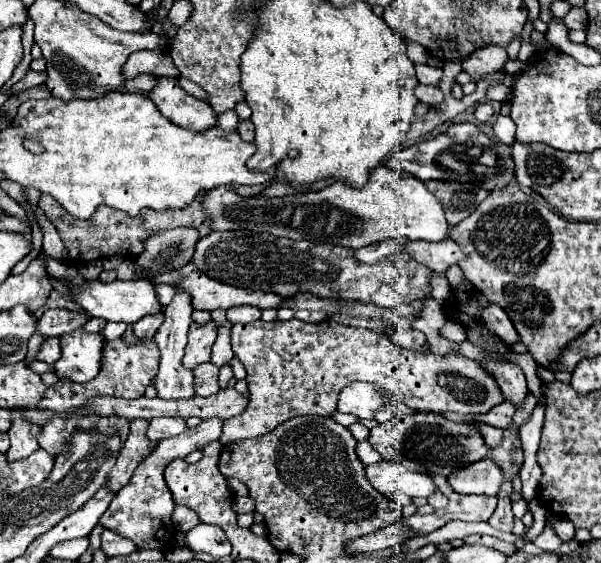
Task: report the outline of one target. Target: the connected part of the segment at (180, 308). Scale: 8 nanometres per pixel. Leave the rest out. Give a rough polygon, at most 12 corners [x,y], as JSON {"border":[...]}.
{"border":[[178,291],[154,335],[160,349],[156,391],[162,399],[194,395],[182,367],[192,301]]}

